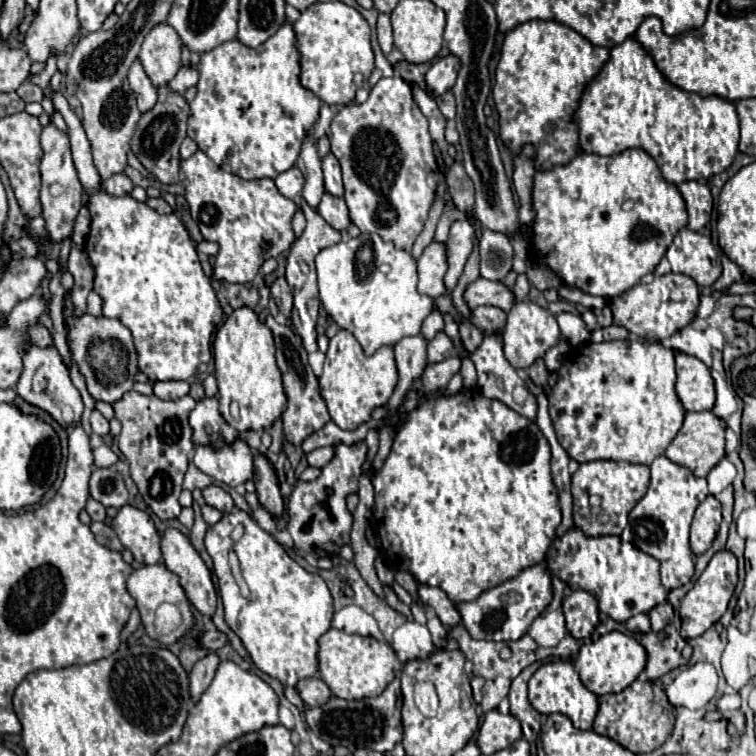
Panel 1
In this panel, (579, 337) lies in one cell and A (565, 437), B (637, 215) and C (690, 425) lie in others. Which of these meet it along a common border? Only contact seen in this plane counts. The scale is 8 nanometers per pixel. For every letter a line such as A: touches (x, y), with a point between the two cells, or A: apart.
A: touches (581, 345)
B: apart
C: apart

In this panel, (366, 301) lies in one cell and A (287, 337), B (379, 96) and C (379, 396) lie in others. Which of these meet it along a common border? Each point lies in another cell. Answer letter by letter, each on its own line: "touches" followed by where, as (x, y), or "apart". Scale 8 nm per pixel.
A: apart
B: touches (387, 241)
C: touches (361, 346)

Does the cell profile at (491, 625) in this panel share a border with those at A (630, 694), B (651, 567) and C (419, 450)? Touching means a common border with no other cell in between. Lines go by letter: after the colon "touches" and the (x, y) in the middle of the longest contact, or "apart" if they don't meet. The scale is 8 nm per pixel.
A: apart
B: touches (546, 568)
C: touches (499, 583)

